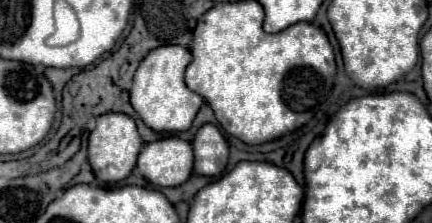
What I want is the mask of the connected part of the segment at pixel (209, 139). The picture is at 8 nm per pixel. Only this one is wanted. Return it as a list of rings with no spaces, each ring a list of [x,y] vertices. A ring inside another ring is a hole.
[[[202,125],[192,141],[194,147],[194,173],[220,175],[228,165],[228,143],[216,125]]]

